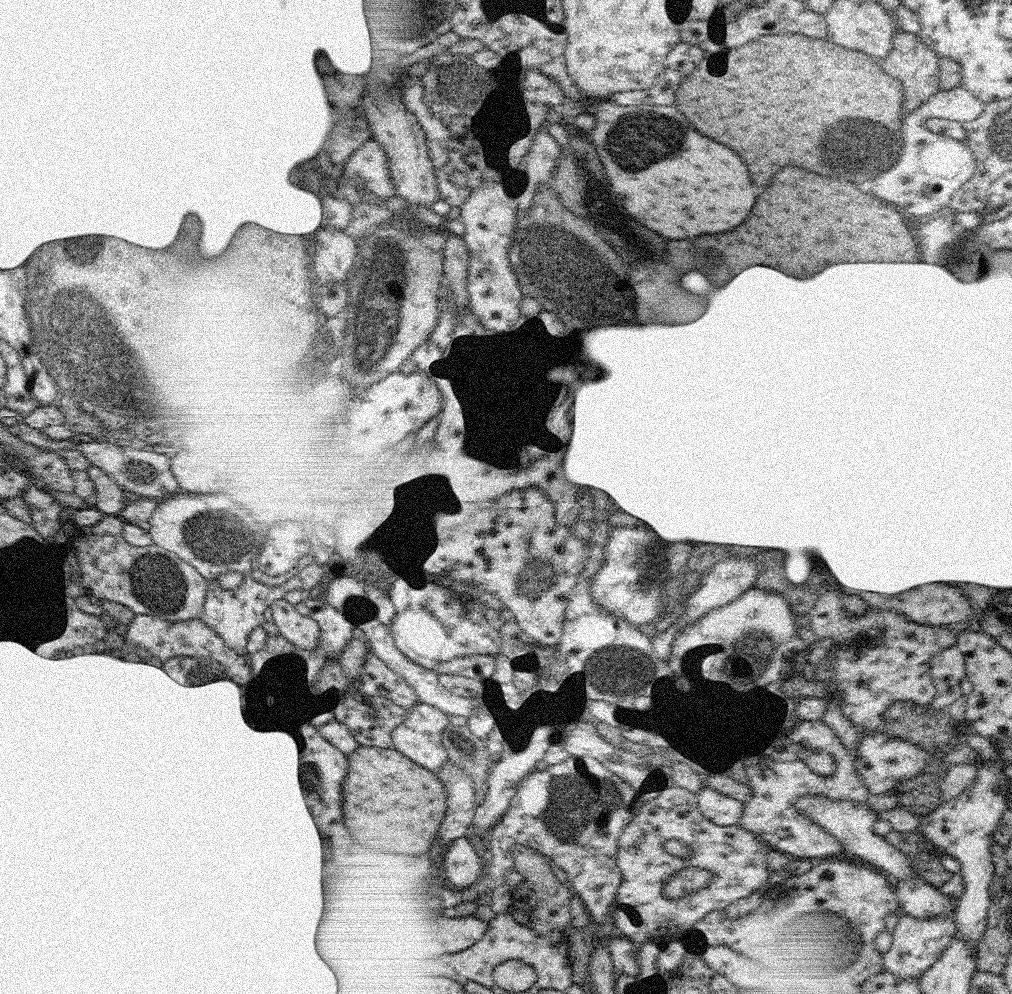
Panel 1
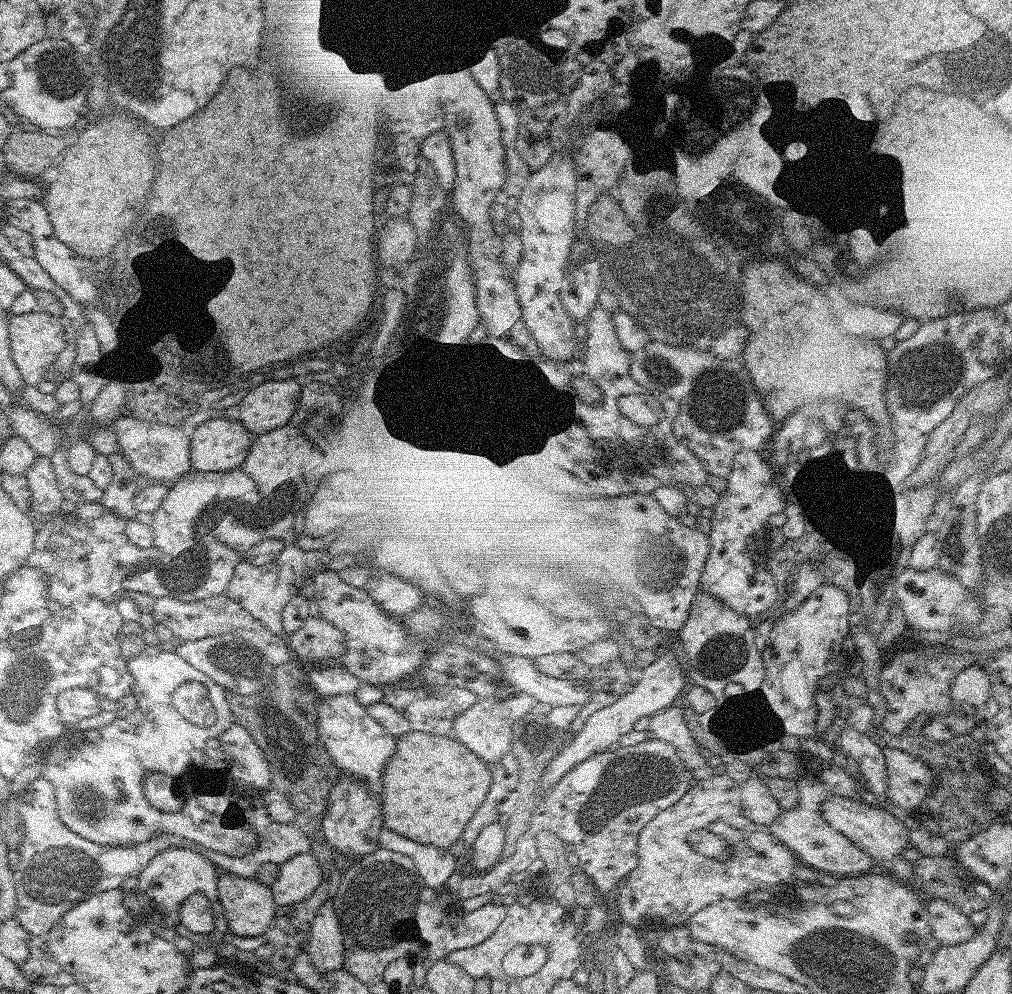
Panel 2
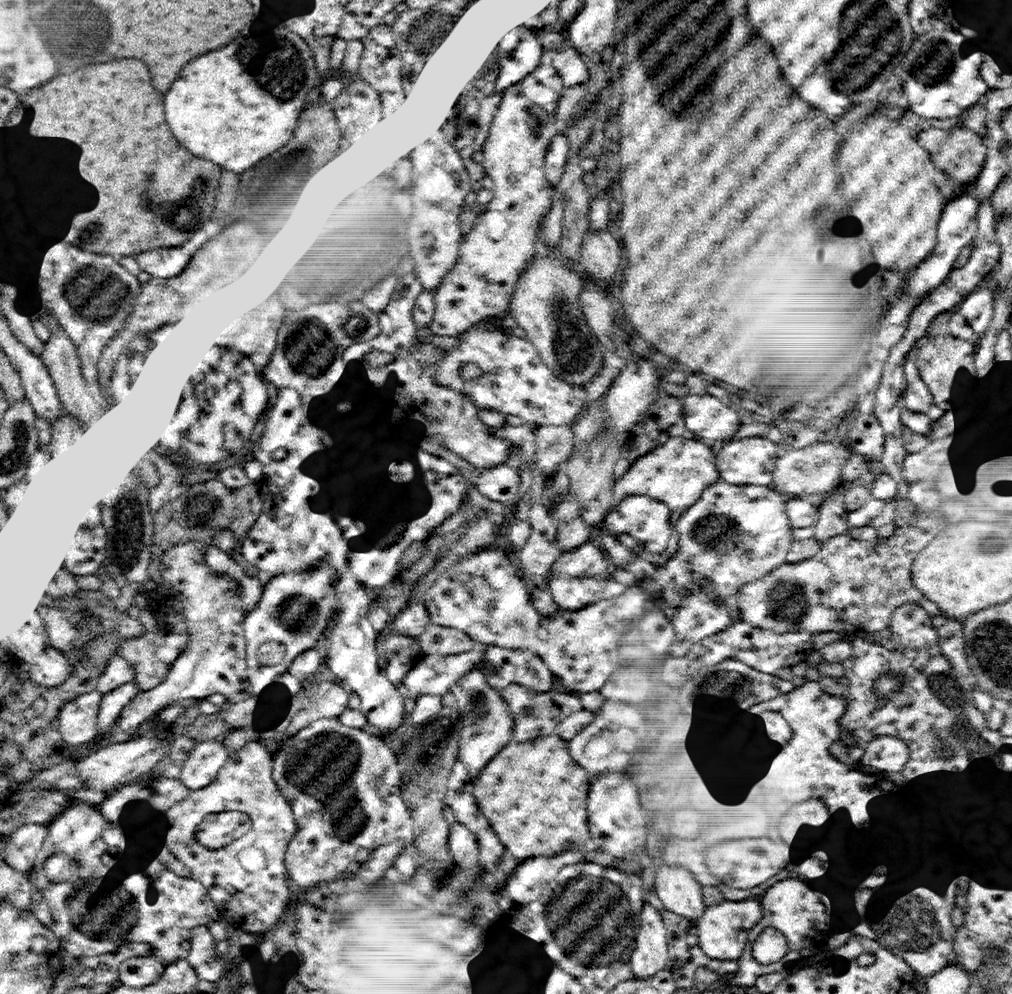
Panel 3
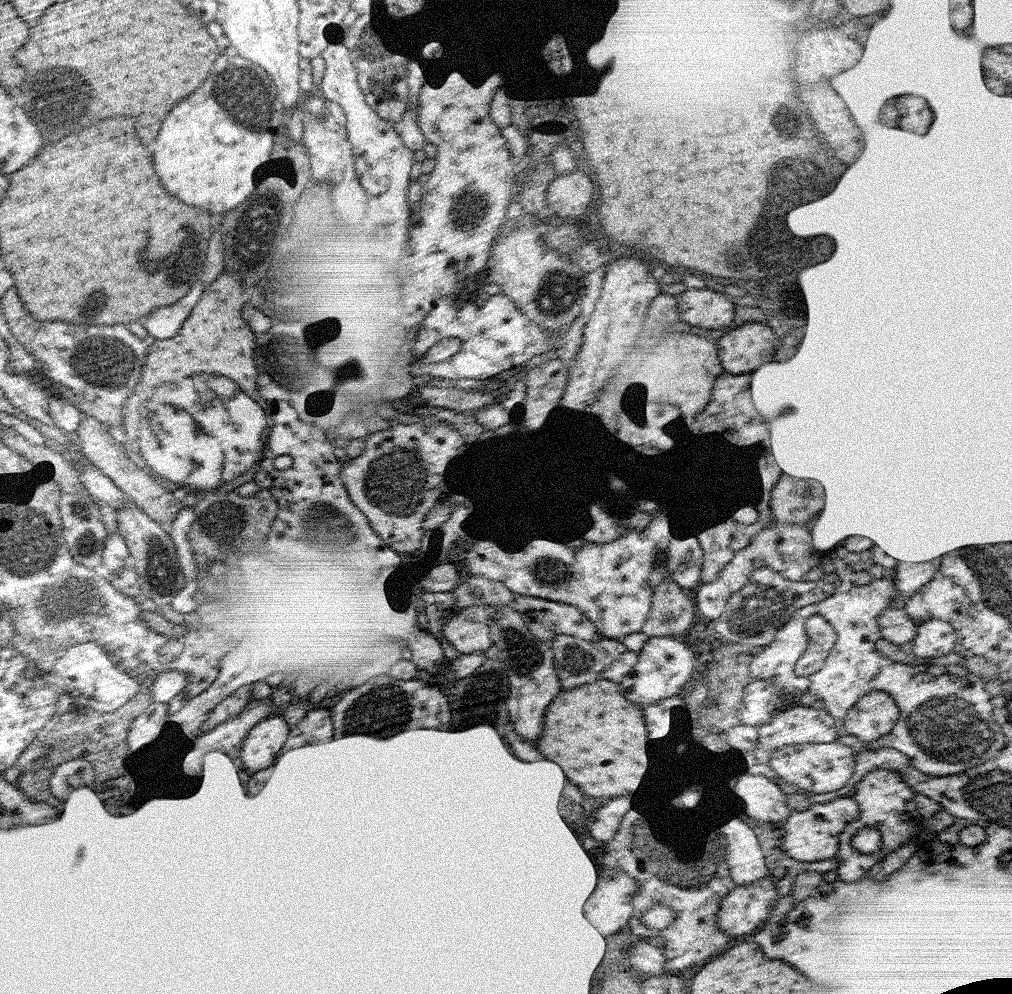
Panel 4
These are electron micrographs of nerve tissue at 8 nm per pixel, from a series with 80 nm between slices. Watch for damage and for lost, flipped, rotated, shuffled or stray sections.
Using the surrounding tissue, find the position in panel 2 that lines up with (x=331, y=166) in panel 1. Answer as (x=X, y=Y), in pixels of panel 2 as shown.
(x=403, y=151)

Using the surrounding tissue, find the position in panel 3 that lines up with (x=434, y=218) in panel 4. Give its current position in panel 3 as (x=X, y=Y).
(x=479, y=244)

